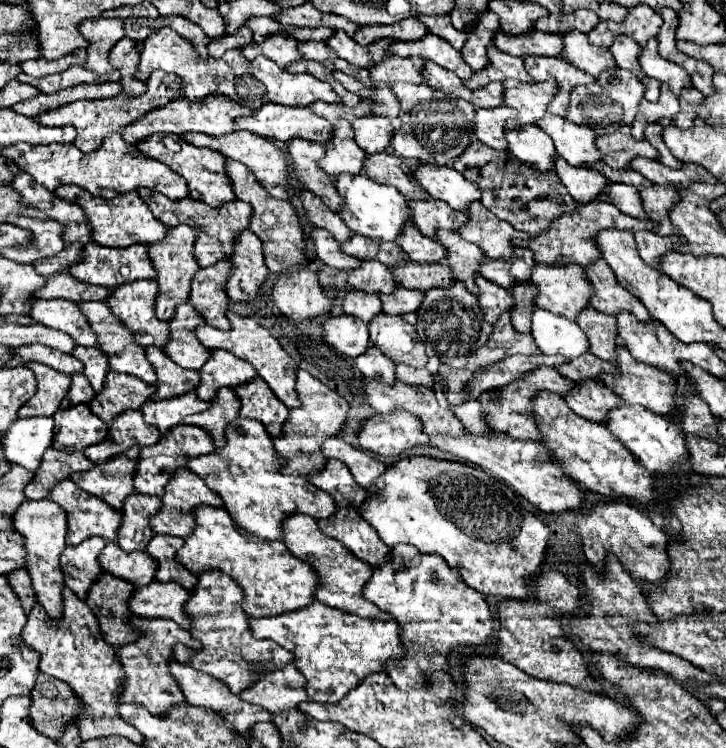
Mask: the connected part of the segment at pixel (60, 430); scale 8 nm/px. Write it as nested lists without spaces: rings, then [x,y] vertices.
[[[78,404],[56,412],[54,422],[54,448],[62,452],[84,450],[88,446],[104,442],[108,436],[108,426],[98,416],[92,416],[88,404]]]

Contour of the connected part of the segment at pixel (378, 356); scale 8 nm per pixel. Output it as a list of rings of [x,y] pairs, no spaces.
[[[370,346],[368,352],[364,352],[364,356],[356,358],[356,366],[358,370],[368,378],[368,380],[382,380],[386,384],[392,384],[396,380],[394,374],[394,364],[392,360],[388,360],[378,348]]]

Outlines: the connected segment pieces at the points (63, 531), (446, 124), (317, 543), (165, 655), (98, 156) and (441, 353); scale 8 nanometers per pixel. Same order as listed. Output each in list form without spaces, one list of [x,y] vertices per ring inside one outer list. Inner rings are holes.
[[[26,500],[14,516],[14,528],[26,538],[26,568],[32,576],[32,586],[38,596],[38,602],[44,606],[52,620],[62,618],[62,590],[64,590],[64,574],[60,568],[60,554],[66,548],[66,534],[68,534],[68,520],[64,508],[60,508],[52,500]]]
[[[394,84],[394,94],[402,104],[402,114],[406,124],[392,138],[394,154],[404,158],[416,158],[420,164],[436,164],[448,166],[456,158],[464,154],[464,150],[472,144],[474,134],[474,106],[466,100],[452,100],[442,92],[428,88],[426,84]],[[410,106],[410,108],[408,108]]]
[[[290,516],[288,524],[284,524],[284,542],[286,548],[300,560],[312,564],[320,576],[320,586],[316,590],[316,598],[332,608],[340,608],[344,612],[352,612],[356,616],[366,616],[374,620],[394,620],[390,614],[382,612],[376,604],[362,596],[364,584],[370,580],[374,568],[362,560],[358,560],[342,542],[326,536],[318,528],[318,520],[312,516]]]
[[[136,616],[130,622],[132,622],[132,626],[142,630],[142,636],[138,638],[138,642],[118,648],[118,658],[120,658],[124,674],[126,674],[124,688],[120,692],[120,702],[142,704],[154,716],[164,718],[164,716],[168,716],[170,708],[186,702],[178,682],[172,678],[172,674],[168,670],[168,662],[174,660],[174,646],[184,644],[190,650],[202,650],[202,644],[196,638],[192,638],[188,630],[180,628],[172,620],[162,620],[162,618],[160,620],[144,620],[144,618]]]
[[[118,136],[114,142],[106,138],[102,148],[88,154],[78,150],[74,144],[48,144],[36,148],[30,144],[14,144],[14,160],[20,164],[20,168],[24,168],[24,172],[34,176],[34,180],[44,184],[48,190],[56,190],[60,184],[78,184],[94,196],[112,200],[138,188],[150,188],[162,192],[170,200],[190,198],[188,184],[180,174],[170,170],[166,164],[144,156],[136,146],[124,142],[122,136]]]
[[[458,280],[456,284],[452,284],[452,288],[432,288],[432,292],[426,292],[424,304],[418,312],[416,330],[422,344],[426,346],[426,356],[438,356],[444,364],[452,368],[464,368],[468,364],[468,358],[480,346],[484,346],[492,334],[492,326],[486,324],[484,316],[480,314],[476,296],[472,296]]]

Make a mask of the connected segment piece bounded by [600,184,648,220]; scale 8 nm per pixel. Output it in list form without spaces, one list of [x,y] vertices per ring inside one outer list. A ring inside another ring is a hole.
[[[610,184],[610,190],[600,196],[600,200],[606,200],[610,204],[614,204],[620,212],[632,216],[632,218],[640,218],[640,220],[648,220],[644,206],[642,206],[642,198],[638,188],[634,186],[626,186],[626,184]]]

